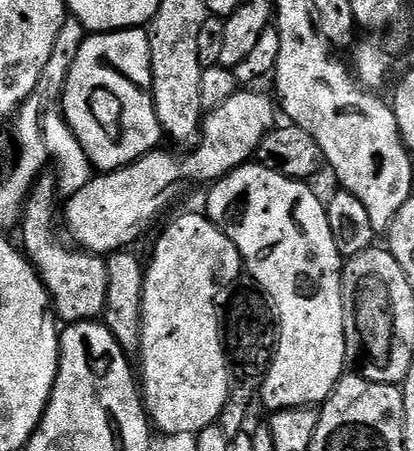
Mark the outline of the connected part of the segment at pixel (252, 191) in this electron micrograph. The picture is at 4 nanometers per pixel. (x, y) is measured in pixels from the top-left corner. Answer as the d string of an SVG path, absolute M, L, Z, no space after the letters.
M245 164L231 170L223 178L211 183L208 194L208 210L206 216L216 225L221 232L238 248L240 261L243 269L252 273L252 278L257 282L259 289L266 295L269 303L274 307L274 313L278 319L278 341L276 343L276 352L272 355L272 362L268 366L268 373L264 376L264 381L260 384L259 401L264 401L269 406L269 411L289 410L299 406L315 406L328 401L332 397L334 388L339 384L341 378L346 373L346 363L348 362L348 353L346 352L346 336L344 335L344 280L342 271L345 259L340 257L338 244L334 244L334 236L330 232L330 220L325 203L320 202L320 198L311 190L307 181L298 178L287 178L270 168L259 164Z

